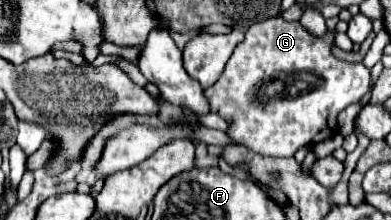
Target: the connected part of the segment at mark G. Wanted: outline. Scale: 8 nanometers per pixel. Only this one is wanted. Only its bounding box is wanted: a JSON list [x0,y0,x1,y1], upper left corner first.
[206,16,370,158]

